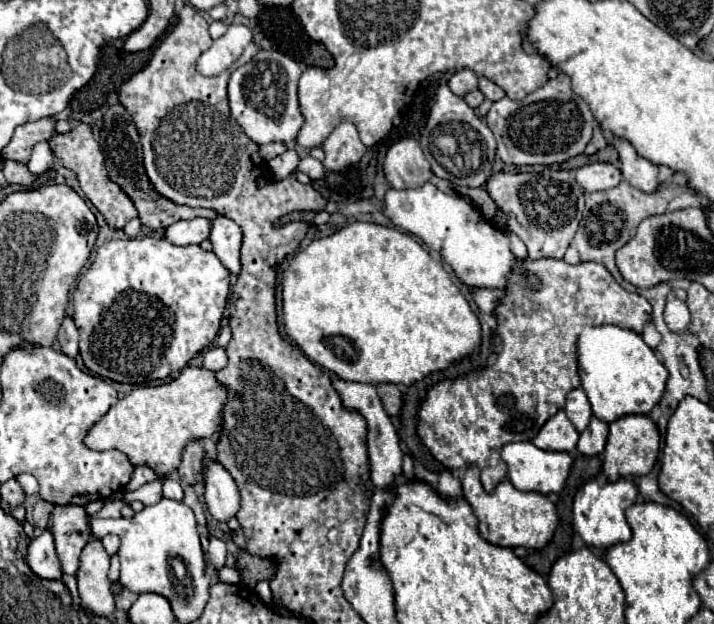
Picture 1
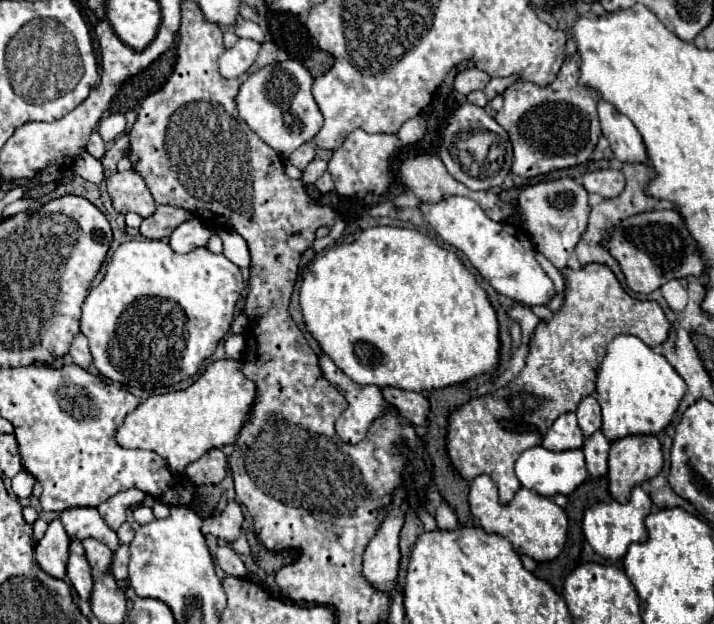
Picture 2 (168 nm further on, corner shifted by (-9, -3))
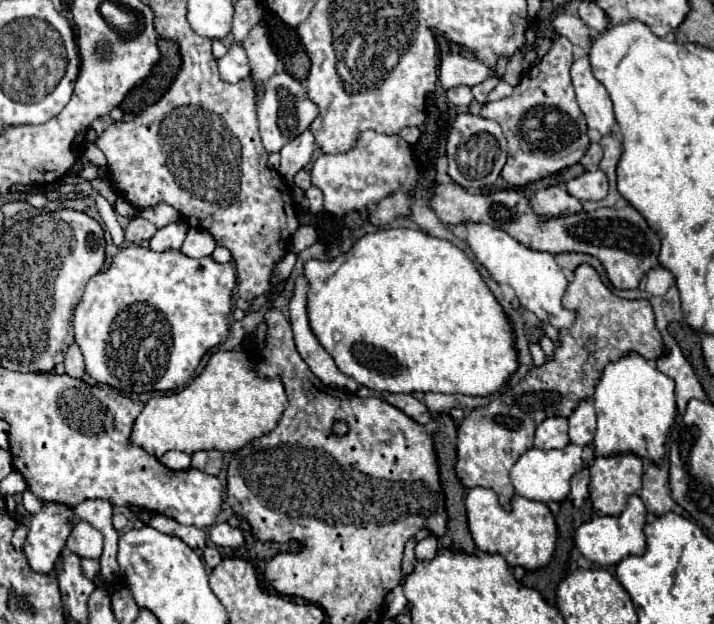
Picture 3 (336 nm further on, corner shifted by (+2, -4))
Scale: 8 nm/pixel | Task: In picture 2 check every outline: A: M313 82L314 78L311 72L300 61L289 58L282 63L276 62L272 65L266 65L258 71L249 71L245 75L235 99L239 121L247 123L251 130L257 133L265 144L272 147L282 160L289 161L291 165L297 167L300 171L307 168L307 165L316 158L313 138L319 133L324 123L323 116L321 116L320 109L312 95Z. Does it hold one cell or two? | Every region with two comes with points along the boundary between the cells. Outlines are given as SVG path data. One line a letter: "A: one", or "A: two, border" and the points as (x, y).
A: two, border (312, 143), (308, 141), (301, 144), (285, 159)

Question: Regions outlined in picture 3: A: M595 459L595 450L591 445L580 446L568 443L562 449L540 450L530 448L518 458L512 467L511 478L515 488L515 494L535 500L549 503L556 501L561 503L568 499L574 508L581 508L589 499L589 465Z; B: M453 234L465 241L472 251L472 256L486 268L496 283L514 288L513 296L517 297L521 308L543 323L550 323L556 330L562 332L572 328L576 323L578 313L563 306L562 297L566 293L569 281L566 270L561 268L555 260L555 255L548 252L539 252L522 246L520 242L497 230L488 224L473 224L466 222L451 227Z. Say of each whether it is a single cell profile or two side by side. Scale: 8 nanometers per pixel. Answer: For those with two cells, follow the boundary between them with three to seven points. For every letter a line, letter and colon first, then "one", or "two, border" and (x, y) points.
A: two, border (588, 465), (586, 464), (569, 481), (567, 498)
B: one

